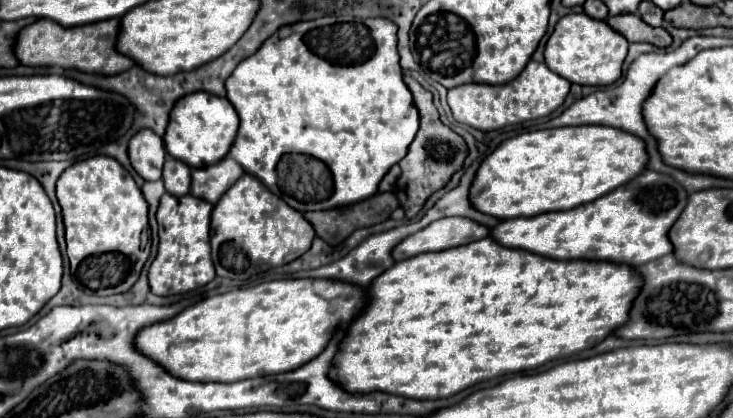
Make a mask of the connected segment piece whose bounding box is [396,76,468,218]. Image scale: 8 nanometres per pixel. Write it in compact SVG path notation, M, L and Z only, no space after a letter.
M404 76L404 82L406 82L408 90L412 92L414 104L420 112L420 130L418 130L414 142L410 144L408 154L400 160L402 174L396 184L396 196L400 200L400 206L406 210L406 216L414 218L422 210L426 198L432 192L436 192L438 188L442 188L456 170L460 170L460 166L468 154L468 148L466 148L466 142L462 136L458 136L454 130L450 130L448 126L444 126L440 122L438 110L432 102L432 94L428 90L424 90L412 76Z

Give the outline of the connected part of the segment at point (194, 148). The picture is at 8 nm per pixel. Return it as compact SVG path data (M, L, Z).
M194 92L186 94L174 104L170 112L170 124L164 134L164 144L166 152L172 158L182 160L192 168L200 168L210 166L212 162L224 158L236 138L236 132L238 132L238 114L226 98L208 92Z

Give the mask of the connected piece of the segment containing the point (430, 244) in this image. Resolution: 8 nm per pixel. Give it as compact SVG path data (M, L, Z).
M442 218L442 220L428 224L420 232L404 238L392 250L392 258L400 262L406 258L424 254L424 252L440 252L440 250L456 248L462 244L480 240L488 236L488 232L490 232L488 228L476 222L468 222L466 218Z

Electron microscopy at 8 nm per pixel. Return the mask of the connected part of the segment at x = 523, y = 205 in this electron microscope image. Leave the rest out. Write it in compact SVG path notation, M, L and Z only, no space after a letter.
M566 126L552 130L524 132L510 140L504 140L478 168L472 188L470 204L488 216L508 220L516 216L536 216L544 212L570 210L580 204L592 202L606 192L622 186L644 172L644 142L632 138L632 134L620 134L620 130L608 130L608 126Z

